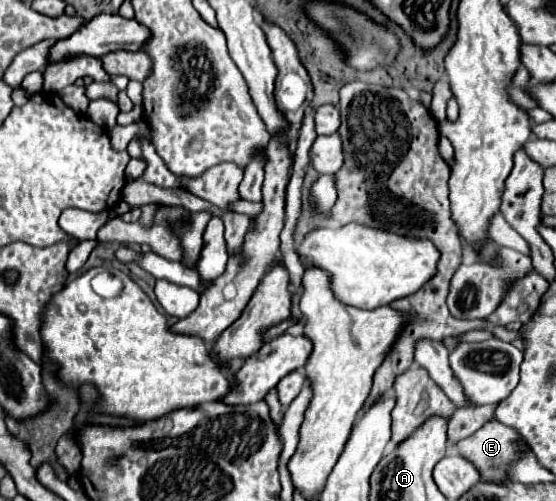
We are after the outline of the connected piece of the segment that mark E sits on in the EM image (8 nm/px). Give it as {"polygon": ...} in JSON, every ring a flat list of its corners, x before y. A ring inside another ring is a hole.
{"polygon":[[492,419,474,435,462,439,458,443,458,449,462,457,476,463,482,481,506,483,510,481,506,475,510,459,514,459,518,451,518,445,514,445,518,437,520,435,512,431,512,427,504,427,500,421]]}

